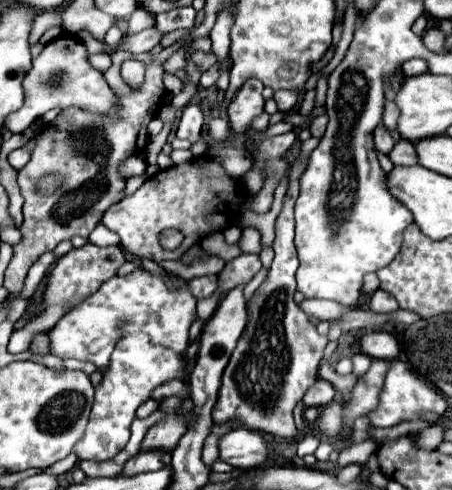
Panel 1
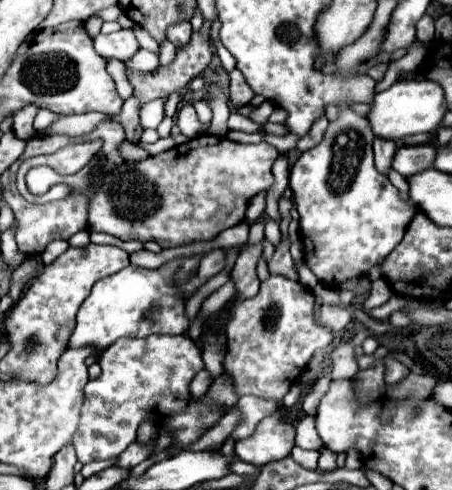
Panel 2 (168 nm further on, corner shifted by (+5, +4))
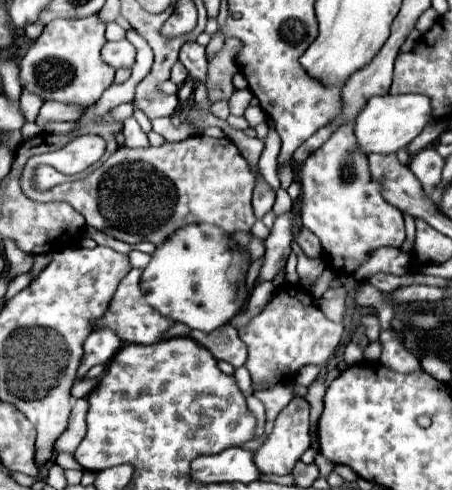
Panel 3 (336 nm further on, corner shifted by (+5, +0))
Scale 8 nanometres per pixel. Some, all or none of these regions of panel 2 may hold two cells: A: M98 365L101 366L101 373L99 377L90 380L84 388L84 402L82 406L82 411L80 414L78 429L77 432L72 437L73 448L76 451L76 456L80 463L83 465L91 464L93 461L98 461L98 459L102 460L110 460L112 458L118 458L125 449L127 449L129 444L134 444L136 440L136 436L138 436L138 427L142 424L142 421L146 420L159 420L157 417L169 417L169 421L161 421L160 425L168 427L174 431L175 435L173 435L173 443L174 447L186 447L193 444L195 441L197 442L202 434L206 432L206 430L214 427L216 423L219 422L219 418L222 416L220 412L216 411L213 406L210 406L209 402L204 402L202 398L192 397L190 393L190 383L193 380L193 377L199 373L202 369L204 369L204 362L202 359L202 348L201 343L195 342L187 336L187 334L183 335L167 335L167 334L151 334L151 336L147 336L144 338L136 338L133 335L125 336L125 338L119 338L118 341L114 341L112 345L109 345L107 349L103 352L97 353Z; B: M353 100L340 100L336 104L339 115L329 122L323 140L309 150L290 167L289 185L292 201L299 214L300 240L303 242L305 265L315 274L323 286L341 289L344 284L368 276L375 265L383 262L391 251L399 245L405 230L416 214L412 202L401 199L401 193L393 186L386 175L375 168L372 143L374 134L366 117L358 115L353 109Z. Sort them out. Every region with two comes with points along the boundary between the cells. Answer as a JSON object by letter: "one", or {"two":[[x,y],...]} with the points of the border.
{"A":"one","B":"one"}

